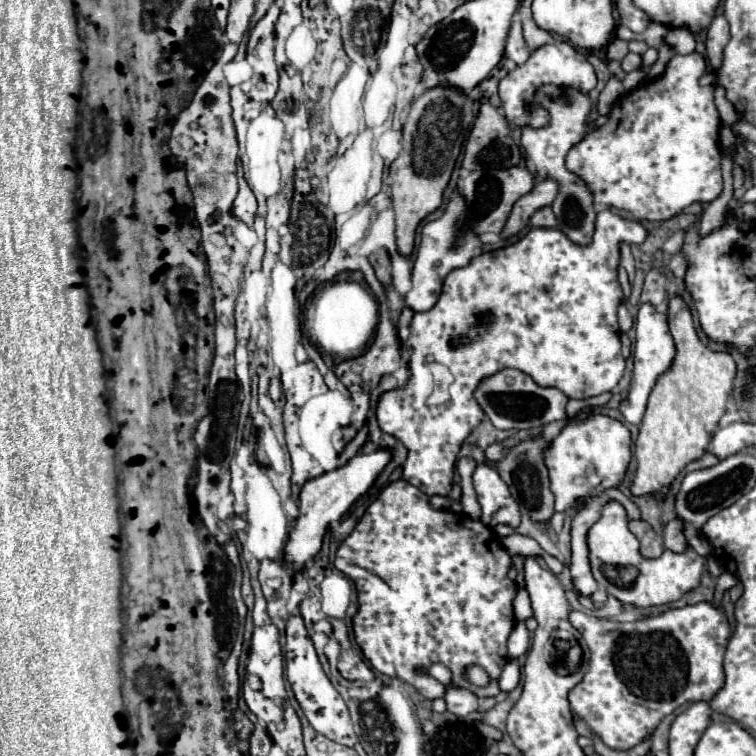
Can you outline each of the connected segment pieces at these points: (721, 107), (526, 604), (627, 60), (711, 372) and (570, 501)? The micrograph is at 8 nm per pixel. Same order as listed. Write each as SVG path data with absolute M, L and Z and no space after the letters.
M713 84L713 88L715 88L715 104L717 104L717 110L719 110L719 116L721 116L721 120L725 122L725 124L729 124L729 126L733 126L737 120L739 120L739 114L735 112L735 108L733 108L733 104L729 104L729 100L725 98L725 90L721 88L721 84Z
M521 588L513 600L513 608L515 608L515 618L517 620L527 620L533 616L531 610L531 600L529 600L529 592L525 588Z
M629 52L629 54L623 58L621 66L623 66L623 70L625 70L625 72L639 70L639 68L643 66L643 56L641 56L641 54L633 54L633 52Z
M681 296L669 300L669 332L675 340L673 364L651 390L645 416L639 424L639 436L635 442L637 474L631 484L631 494L667 492L667 486L685 468L685 464L701 458L707 450L709 438L717 428L719 418L725 414L729 392L733 390L735 362L727 350L711 350L701 344L689 306Z
M591 414L583 422L569 420L553 446L545 452L545 462L553 482L555 512L575 506L577 500L599 496L603 490L617 486L631 460L631 434L619 422L603 414Z

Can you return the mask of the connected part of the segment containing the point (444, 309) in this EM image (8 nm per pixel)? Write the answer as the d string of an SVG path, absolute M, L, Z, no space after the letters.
M605 208L597 212L595 234L587 246L571 242L559 228L533 228L519 242L475 256L469 266L457 268L445 278L437 304L427 312L415 312L407 346L411 366L439 362L451 370L455 380L449 386L449 400L445 404L429 404L429 394L417 394L413 386L407 384L381 394L375 410L379 428L407 448L403 478L409 484L429 496L449 494L461 444L485 418L473 398L473 390L489 374L503 368L517 368L541 386L559 388L567 398L589 398L611 392L617 386L625 370L617 326L617 306L623 302L623 290L617 280L619 248L623 242L643 244L645 238L647 228L641 222L621 218Z

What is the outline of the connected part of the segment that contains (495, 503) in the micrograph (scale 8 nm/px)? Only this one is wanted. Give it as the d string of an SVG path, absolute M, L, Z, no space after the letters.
M481 464L473 472L473 486L477 492L477 500L483 508L481 522L489 528L497 524L517 528L521 522L519 504L511 500L511 492L507 484L501 480L499 472L491 464Z

